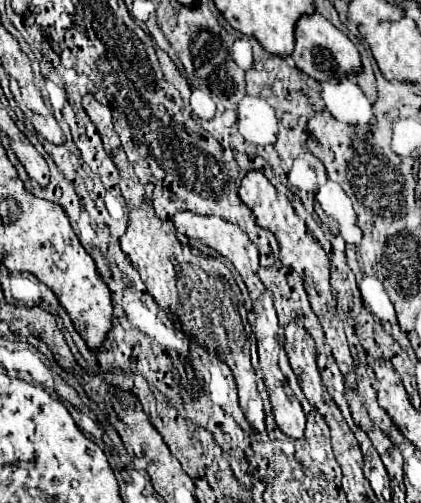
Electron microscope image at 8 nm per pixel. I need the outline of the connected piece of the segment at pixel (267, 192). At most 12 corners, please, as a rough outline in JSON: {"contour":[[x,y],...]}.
{"contour":[[261,171],[239,197],[303,279],[319,321],[335,321],[329,257]]}

